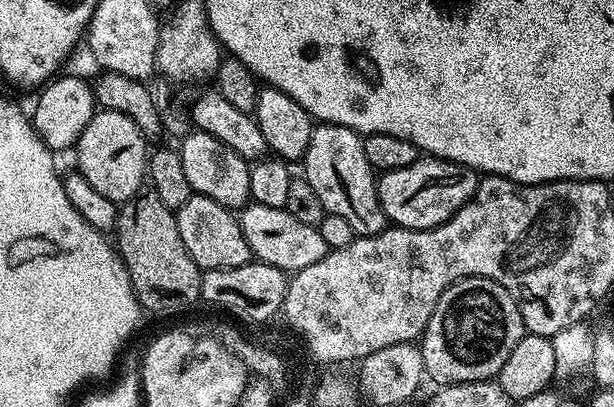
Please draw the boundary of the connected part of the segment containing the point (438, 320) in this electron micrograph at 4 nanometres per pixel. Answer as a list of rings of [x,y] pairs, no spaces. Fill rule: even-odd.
[[[465,278],[458,280],[440,295],[438,302],[434,306],[434,314],[430,318],[430,322],[424,328],[422,343],[419,347],[422,352],[422,358],[424,359],[424,371],[427,379],[429,381],[432,379],[434,382],[433,385],[436,386],[464,382],[489,381],[492,377],[495,377],[497,373],[499,373],[500,368],[504,365],[504,361],[509,355],[511,355],[516,343],[520,341],[525,334],[526,329],[524,323],[522,322],[522,314],[516,305],[516,299],[514,299],[501,284],[496,283],[495,280],[481,280],[479,278]]]

